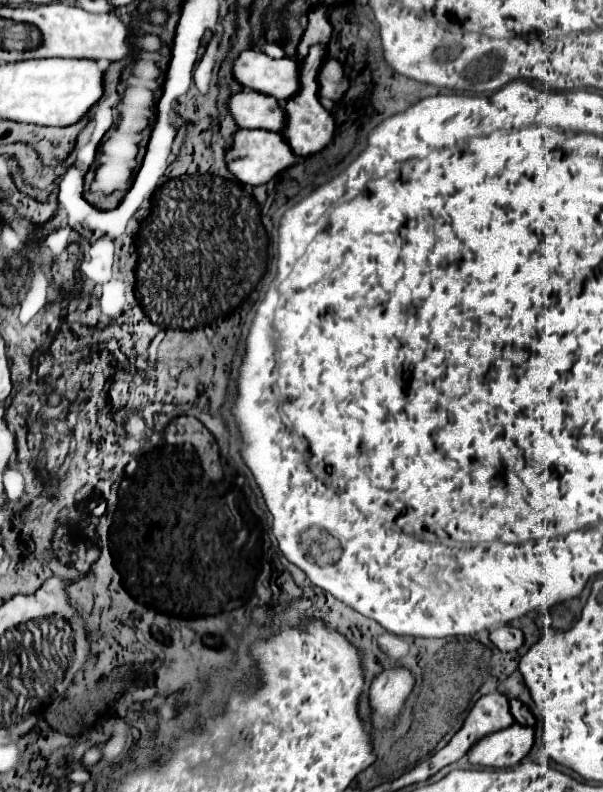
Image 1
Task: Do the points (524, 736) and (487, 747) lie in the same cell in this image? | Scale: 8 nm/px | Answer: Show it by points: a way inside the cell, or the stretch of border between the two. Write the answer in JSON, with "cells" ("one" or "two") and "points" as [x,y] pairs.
{"cells":"one","points":[[506,735]]}

